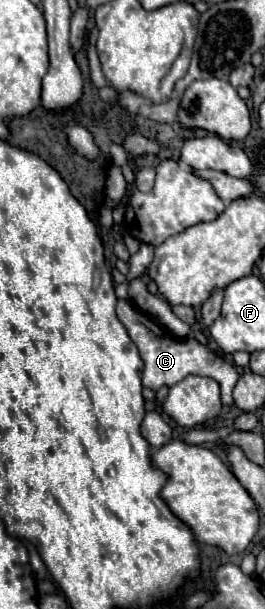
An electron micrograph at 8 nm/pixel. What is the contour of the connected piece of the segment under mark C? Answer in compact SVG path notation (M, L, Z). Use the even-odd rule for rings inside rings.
M119 300L117 302L117 318L121 320L121 324L127 328L131 340L135 342L135 346L139 348L139 356L145 362L145 370L143 370L143 386L159 390L163 384L173 386L175 382L183 380L189 374L201 374L201 376L209 376L213 380L219 382L221 392L223 392L223 404L225 406L233 406L233 386L237 384L237 370L227 364L223 358L215 356L209 352L207 346L195 342L193 338L185 338L185 340L177 340L171 334L167 334L165 330L161 330L161 326L149 318L147 314L143 314L133 302L129 300Z

